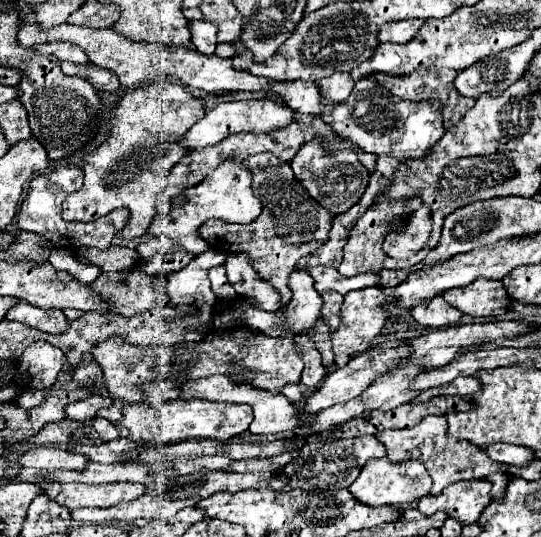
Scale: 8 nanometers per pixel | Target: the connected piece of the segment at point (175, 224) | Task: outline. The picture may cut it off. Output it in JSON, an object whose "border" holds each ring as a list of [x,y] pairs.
{"border":[[[234,156],[226,158],[214,170],[212,176],[206,176],[198,186],[186,188],[182,192],[182,198],[184,198],[182,204],[174,204],[172,200],[170,212],[166,216],[154,216],[146,234],[152,234],[152,236],[166,234],[170,238],[188,236],[198,232],[198,228],[210,218],[222,218],[226,222],[240,222],[240,224],[252,222],[262,212],[262,204],[252,192],[252,178],[254,174],[248,168],[244,168],[242,162],[238,162]]]}

